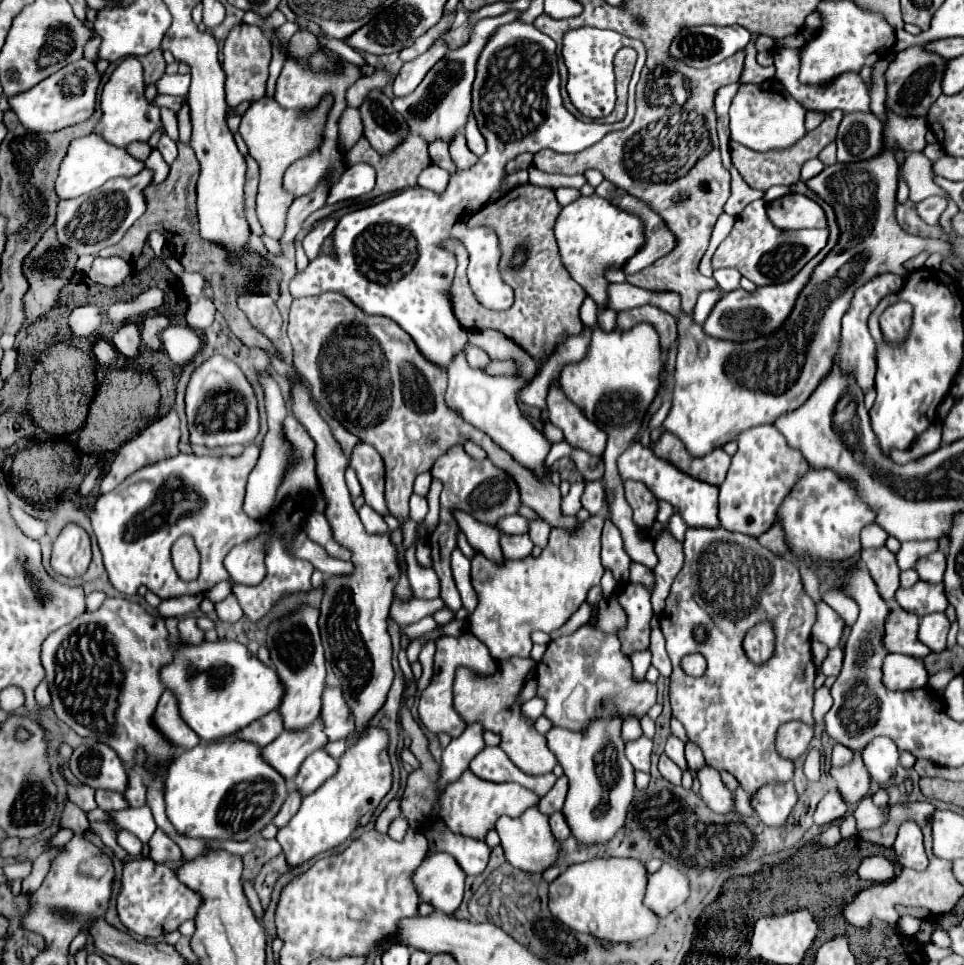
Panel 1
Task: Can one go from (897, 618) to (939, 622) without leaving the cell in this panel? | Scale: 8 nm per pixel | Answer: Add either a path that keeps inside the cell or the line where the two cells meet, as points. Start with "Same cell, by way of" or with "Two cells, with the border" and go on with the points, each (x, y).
Two cells, with the border (921, 618), (917, 636), (931, 652)

